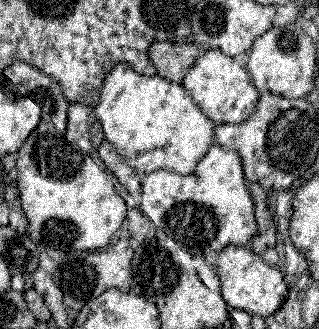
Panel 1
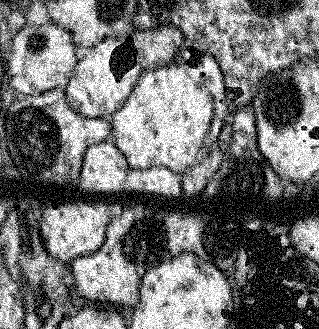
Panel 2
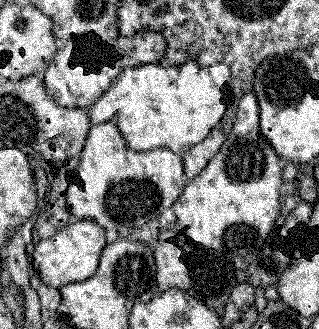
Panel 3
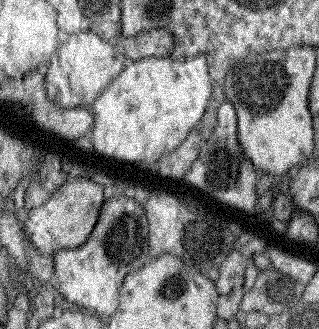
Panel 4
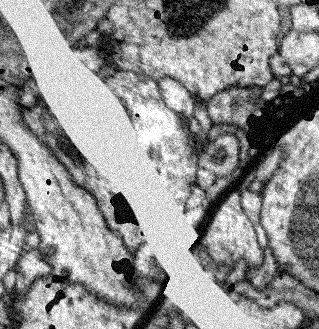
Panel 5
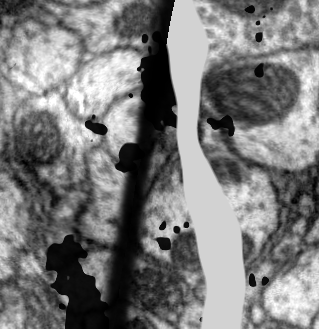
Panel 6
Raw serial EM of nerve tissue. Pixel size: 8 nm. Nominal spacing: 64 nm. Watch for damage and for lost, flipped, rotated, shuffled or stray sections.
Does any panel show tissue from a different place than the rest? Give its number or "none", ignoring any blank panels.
5

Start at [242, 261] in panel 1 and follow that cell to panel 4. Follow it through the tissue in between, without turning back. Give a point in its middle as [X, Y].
[68, 217]

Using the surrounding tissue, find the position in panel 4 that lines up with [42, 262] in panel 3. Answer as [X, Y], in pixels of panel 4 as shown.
[34, 229]

